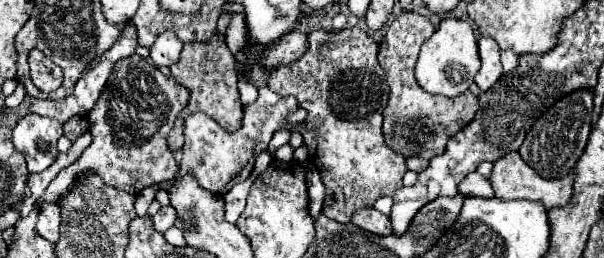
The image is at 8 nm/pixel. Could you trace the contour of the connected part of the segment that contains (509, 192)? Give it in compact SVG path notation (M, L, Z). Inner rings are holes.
M507 153L507 155L499 157L499 161L493 163L493 171L489 175L489 181L491 181L491 187L493 187L497 199L541 201L545 205L545 209L567 205L571 199L571 193L573 193L573 173L569 173L561 179L543 179L521 159L519 153Z

